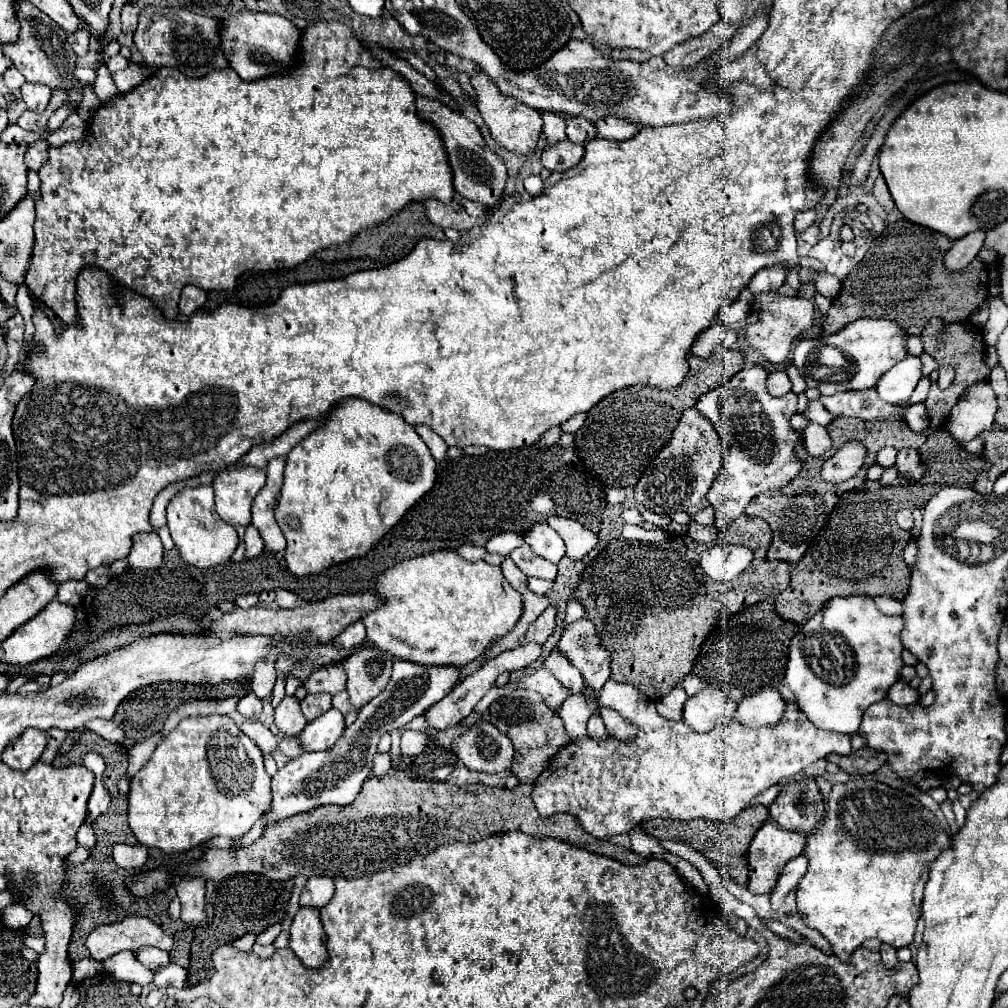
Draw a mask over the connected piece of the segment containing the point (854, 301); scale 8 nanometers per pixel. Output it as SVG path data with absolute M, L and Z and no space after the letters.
M908 220L888 224L862 262L842 282L822 324L822 336L834 334L858 318L896 320L912 336L920 336L930 318L944 322L968 320L970 312L988 296L988 272L978 258L964 270L948 272L942 258L950 246L952 240L946 236Z

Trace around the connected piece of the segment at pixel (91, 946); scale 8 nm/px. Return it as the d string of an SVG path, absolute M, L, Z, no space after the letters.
M126 916L120 922L96 926L86 940L90 956L96 962L104 962L108 956L120 950L138 950L140 946L156 946L168 952L172 944L172 936L142 916Z

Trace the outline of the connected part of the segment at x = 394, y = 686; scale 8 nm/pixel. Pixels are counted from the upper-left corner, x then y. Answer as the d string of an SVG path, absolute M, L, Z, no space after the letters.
M394 660L394 670L388 686L358 712L358 720L350 724L340 740L324 752L308 752L300 758L290 760L272 778L272 804L266 810L270 824L286 820L294 814L308 812L322 804L350 804L362 782L372 770L372 758L376 752L376 742L384 730L402 728L414 716L420 716L426 708L442 700L460 682L460 666L422 666L414 662Z

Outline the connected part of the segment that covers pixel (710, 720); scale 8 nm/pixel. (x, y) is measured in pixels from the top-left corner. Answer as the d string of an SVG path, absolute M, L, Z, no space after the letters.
M706 680L702 682L704 688L686 700L682 714L682 720L700 734L714 730L720 724L730 724L738 708L738 698L730 698L726 688L714 686Z

